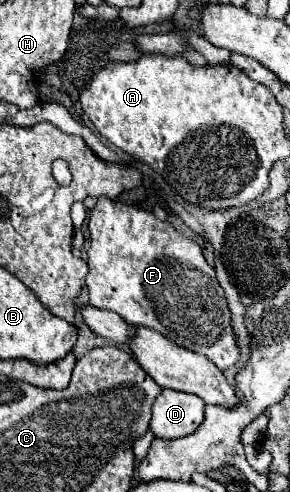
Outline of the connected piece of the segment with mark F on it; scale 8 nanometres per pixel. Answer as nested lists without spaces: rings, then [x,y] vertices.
[[[101,197],[91,209],[89,233],[91,247],[87,251],[87,287],[93,307],[115,311],[127,323],[149,327],[171,339],[175,345],[205,355],[219,369],[227,369],[239,361],[241,351],[231,327],[231,311],[227,307],[225,293],[215,277],[215,269],[205,261],[201,247],[195,241],[175,231],[171,223],[159,221],[151,211],[123,201],[111,201],[107,197]]]

